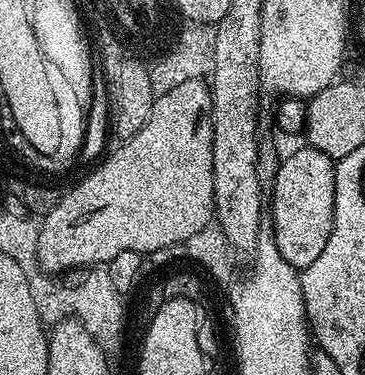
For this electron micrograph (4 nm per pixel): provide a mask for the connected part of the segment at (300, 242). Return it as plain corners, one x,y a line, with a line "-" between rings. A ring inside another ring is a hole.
302,145
292,155
283,159
275,171
275,188
269,191
269,219
275,222
275,243
285,261
297,269
313,265
325,249
329,233
333,233
335,216
335,165
330,159
310,145

